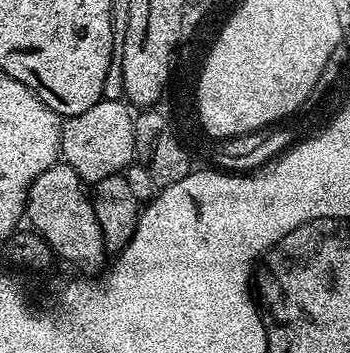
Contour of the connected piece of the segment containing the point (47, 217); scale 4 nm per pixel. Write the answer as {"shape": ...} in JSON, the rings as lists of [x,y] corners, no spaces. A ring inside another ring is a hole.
{"shape":[[[58,161],[52,167],[48,167],[31,185],[27,223],[28,219],[33,226],[30,228],[40,235],[51,249],[63,251],[71,259],[92,261],[107,245],[99,229],[93,200],[86,184],[82,183],[75,169],[71,169],[64,161]]]}

